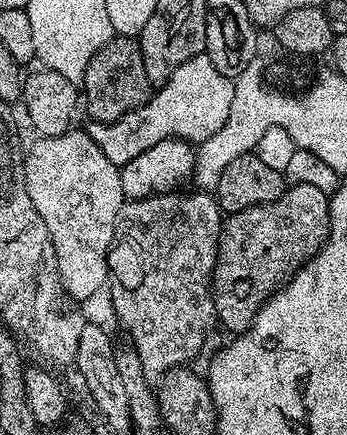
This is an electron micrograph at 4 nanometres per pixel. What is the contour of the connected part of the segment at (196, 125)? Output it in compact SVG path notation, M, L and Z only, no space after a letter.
M204 53L196 55L191 57L191 61L183 61L183 65L179 65L179 69L175 69L175 73L171 73L168 81L160 84L150 94L143 106L119 117L114 123L90 122L87 134L95 141L95 145L99 145L99 149L103 149L107 161L111 161L120 168L124 167L126 163L135 161L135 157L139 157L139 153L147 153L147 149L151 149L151 145L159 145L159 141L184 139L190 145L199 145L203 141L207 141L207 137L219 133L219 129L223 129L231 109L233 84L234 80L230 76L219 73L219 69L215 69L215 65L208 55Z

